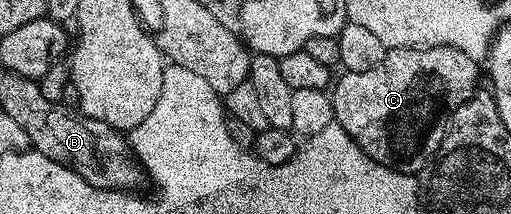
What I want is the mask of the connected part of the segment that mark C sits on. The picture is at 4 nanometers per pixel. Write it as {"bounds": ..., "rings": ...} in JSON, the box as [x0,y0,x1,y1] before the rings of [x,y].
{"bounds":[329,47,481,175],"rings":[[[392,47],[388,50],[385,61],[381,61],[381,65],[377,65],[374,69],[365,69],[365,73],[343,71],[340,74],[340,79],[338,76],[334,80],[329,94],[331,96],[331,104],[335,110],[335,122],[345,129],[345,133],[349,133],[349,137],[353,137],[353,141],[357,141],[357,145],[373,161],[377,161],[394,171],[400,171],[406,175],[415,175],[422,172],[430,164],[431,160],[435,158],[447,128],[451,125],[451,119],[457,113],[457,109],[461,109],[461,105],[465,105],[465,101],[469,101],[471,94],[480,86],[479,71],[481,75],[481,67],[477,60],[469,57],[469,53],[461,53],[461,49],[453,49],[452,47]]]}

